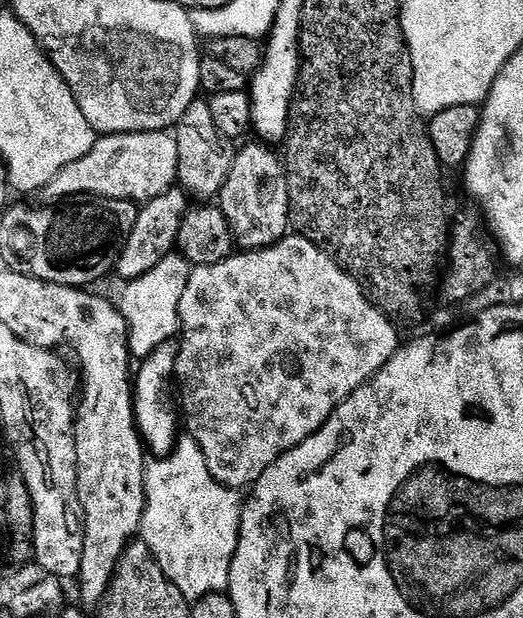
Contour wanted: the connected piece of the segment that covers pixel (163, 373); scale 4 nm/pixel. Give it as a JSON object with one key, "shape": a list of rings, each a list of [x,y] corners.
{"shape":[[[176,340],[163,343],[155,347],[136,366],[135,380],[133,381],[133,418],[137,420],[137,431],[142,442],[154,458],[166,457],[177,445],[179,438],[179,409],[175,404],[175,381],[177,371]]]}

